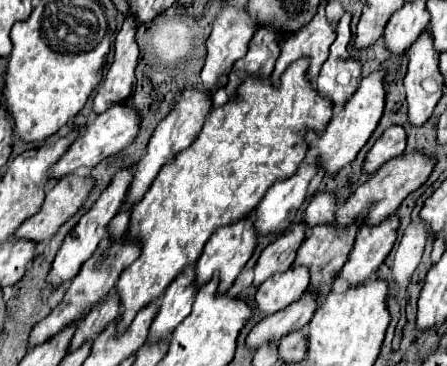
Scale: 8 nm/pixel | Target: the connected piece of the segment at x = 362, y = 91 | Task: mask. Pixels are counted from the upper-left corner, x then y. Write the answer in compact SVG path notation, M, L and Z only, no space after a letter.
M375 71L375 73L369 73L367 77L363 77L361 85L353 93L353 97L335 109L325 131L319 135L313 131L307 133L307 143L311 147L311 153L319 159L321 167L327 173L335 175L339 169L349 165L357 157L361 147L367 143L371 133L375 131L375 127L383 115L383 107L385 107L385 87L383 87L385 75L387 75L385 71Z

